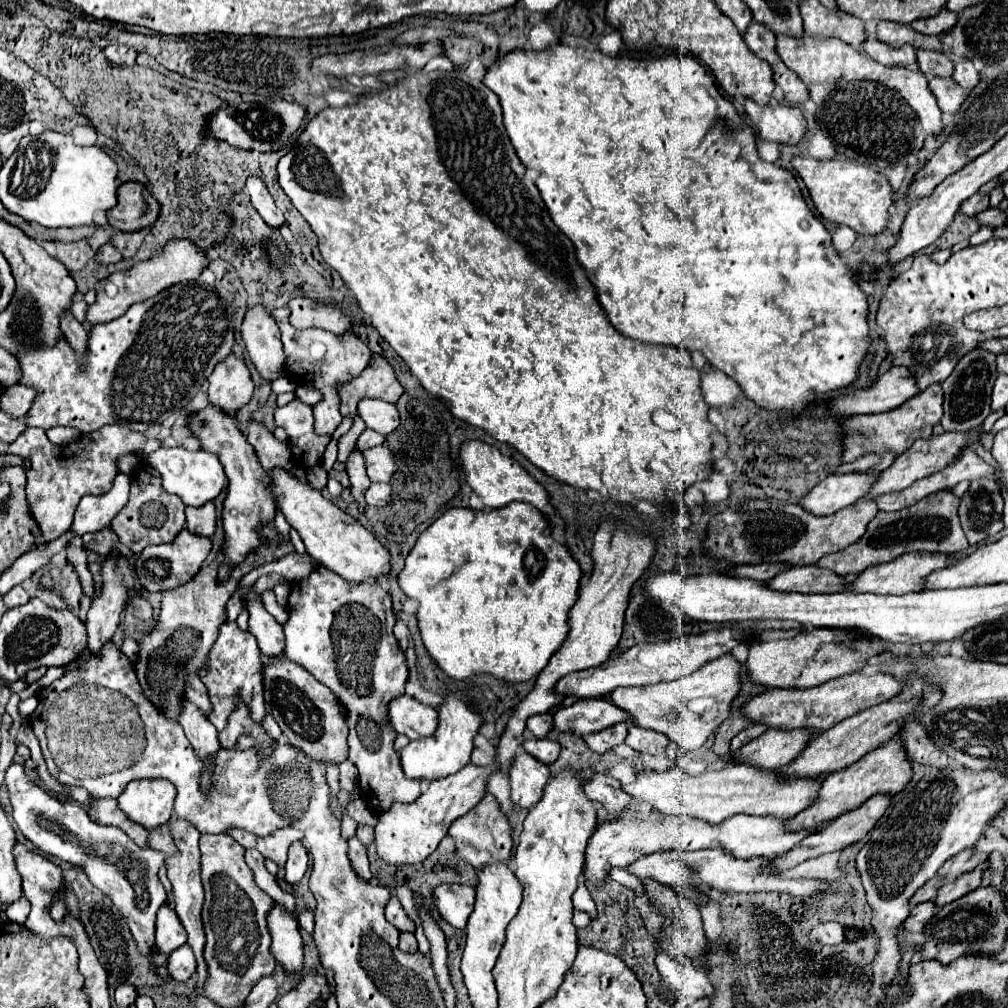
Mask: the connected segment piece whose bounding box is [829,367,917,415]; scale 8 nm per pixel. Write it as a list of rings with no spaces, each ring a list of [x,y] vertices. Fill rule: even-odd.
[[[891,367],[871,387],[851,391],[831,401],[829,409],[835,415],[861,415],[883,413],[899,407],[917,395],[915,379],[905,367]]]

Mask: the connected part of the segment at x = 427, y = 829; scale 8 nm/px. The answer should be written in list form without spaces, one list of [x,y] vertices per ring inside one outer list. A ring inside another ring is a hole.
[[[469,763],[455,775],[431,781],[429,789],[413,803],[393,803],[379,815],[379,823],[375,825],[373,843],[377,845],[377,855],[389,865],[407,865],[427,859],[437,849],[439,841],[447,835],[449,825],[483,799],[489,773],[491,771],[487,767]]]

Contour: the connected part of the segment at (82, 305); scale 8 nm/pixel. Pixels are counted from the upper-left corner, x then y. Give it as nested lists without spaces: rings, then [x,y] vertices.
[[[85,300],[73,301],[71,305],[71,312],[74,317],[84,326],[85,330],[89,333],[93,328],[93,325],[88,324],[86,321],[86,312],[88,309],[88,304]]]

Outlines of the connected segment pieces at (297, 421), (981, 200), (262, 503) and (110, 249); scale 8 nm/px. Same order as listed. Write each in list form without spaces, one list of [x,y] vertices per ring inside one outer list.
[[[293,399],[275,411],[275,423],[287,431],[291,453],[301,465],[309,467],[321,461],[331,439],[327,439],[327,435],[315,435],[311,405],[305,405],[301,399]]]
[[[977,193],[977,195],[973,195],[971,199],[967,199],[967,201],[961,203],[959,213],[967,215],[967,217],[973,217],[973,215],[977,215],[979,211],[985,211],[987,207],[989,207],[989,195]]]
[[[209,403],[205,409],[193,411],[187,415],[187,427],[201,441],[203,449],[219,455],[225,475],[229,479],[227,497],[225,497],[223,515],[221,515],[223,529],[225,529],[225,541],[221,549],[223,557],[219,563],[219,579],[223,581],[231,573],[231,567],[237,567],[241,561],[247,559],[247,555],[255,553],[263,545],[261,531],[265,525],[269,525],[275,519],[275,501],[267,489],[269,485],[267,473],[261,467],[253,447],[247,443],[233,415],[227,415],[225,411]]]
[[[105,243],[93,257],[95,263],[101,263],[101,265],[109,265],[109,263],[117,263],[121,261],[121,253],[111,245],[111,243]]]

